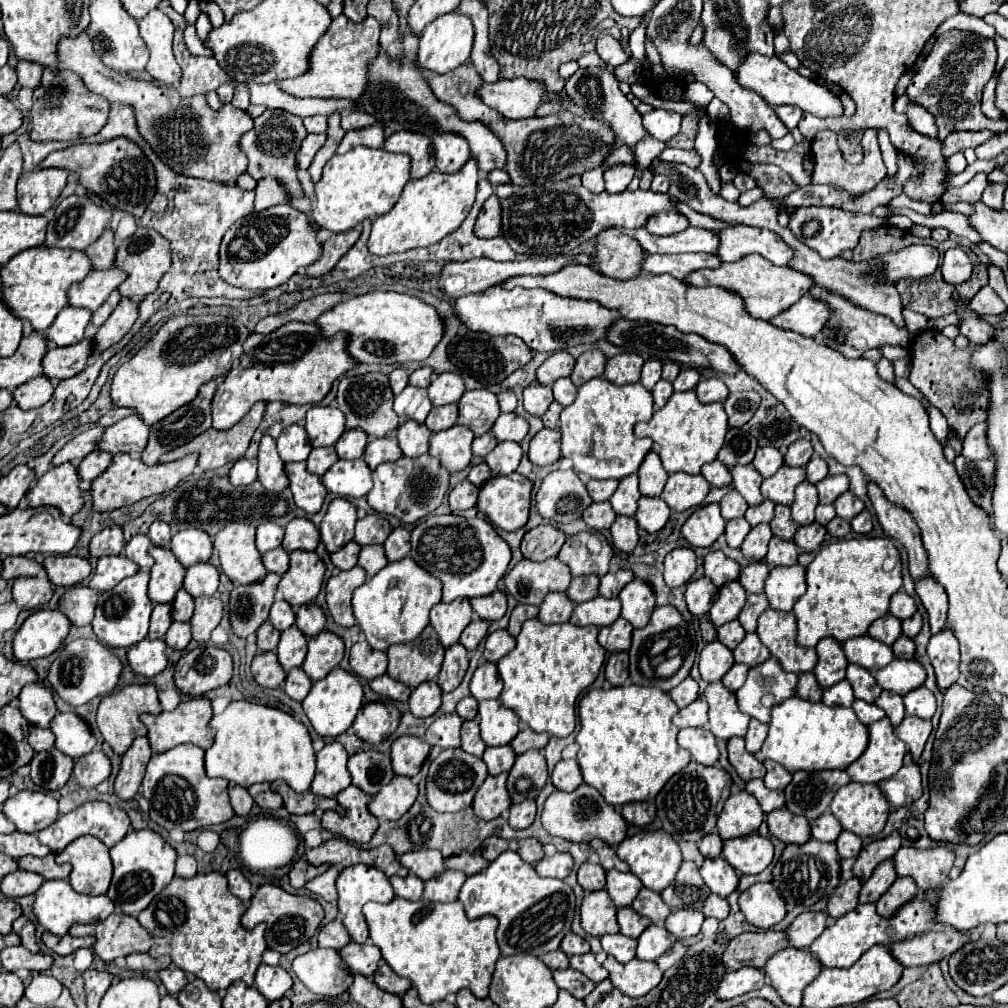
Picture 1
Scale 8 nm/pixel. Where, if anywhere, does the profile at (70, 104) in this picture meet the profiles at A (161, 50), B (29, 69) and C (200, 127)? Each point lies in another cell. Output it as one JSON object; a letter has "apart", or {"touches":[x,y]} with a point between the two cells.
{"A":"apart","B":{"touches":[41,78]},"C":{"touches":[84,83]}}

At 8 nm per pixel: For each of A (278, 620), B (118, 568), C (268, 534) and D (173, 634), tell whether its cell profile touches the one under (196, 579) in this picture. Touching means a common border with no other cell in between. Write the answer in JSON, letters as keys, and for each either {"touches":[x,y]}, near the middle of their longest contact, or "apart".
{"A":"apart","B":"apart","C":"apart","D":"apart"}

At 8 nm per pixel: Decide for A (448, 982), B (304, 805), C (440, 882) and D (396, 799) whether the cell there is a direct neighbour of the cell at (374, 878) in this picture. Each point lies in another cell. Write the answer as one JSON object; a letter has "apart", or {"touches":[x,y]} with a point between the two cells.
{"A":{"touches":[364,916]},"B":"apart","C":"apart","D":"apart"}

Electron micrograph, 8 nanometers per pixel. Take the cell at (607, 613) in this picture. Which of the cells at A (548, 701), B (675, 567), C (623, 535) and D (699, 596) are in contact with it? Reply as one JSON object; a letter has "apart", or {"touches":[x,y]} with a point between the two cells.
{"A":{"touches":[583,626]},"B":"apart","C":"apart","D":"apart"}

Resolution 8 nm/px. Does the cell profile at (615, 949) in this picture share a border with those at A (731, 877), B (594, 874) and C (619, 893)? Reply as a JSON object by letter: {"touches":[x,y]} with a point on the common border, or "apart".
{"A":"apart","B":"apart","C":"apart"}

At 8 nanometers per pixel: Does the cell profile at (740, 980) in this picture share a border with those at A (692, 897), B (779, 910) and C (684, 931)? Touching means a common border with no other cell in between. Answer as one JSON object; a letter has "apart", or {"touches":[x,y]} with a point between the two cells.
{"A":"apart","B":"apart","C":"apart"}

